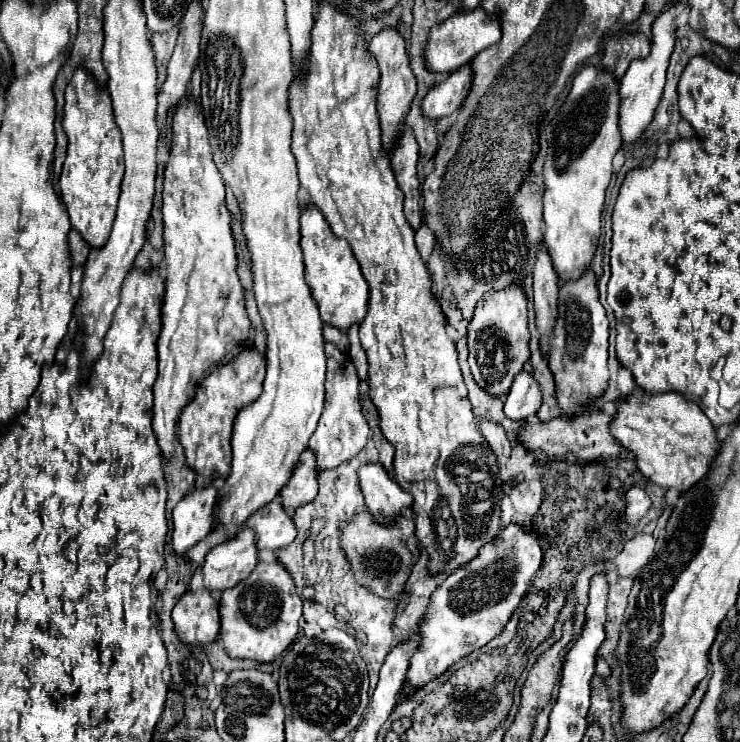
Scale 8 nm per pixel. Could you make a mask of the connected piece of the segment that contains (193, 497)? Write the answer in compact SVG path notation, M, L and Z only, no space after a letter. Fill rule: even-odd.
M208 483L204 489L196 489L188 493L172 513L174 531L172 531L172 547L178 555L190 551L196 543L200 543L212 529L212 511L216 507L216 487Z

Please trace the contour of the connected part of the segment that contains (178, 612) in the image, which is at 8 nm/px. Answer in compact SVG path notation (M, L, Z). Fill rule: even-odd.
M206 589L186 591L172 609L172 621L174 631L182 643L186 645L212 643L220 631L218 599Z

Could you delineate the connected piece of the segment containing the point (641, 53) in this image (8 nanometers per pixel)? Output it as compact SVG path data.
M622 33L620 37L606 37L604 39L604 57L602 65L620 79L626 69L630 67L632 59L644 59L650 55L650 39L642 33Z

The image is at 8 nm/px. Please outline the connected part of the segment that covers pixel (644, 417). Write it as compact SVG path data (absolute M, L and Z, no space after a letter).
M636 389L632 397L618 403L612 435L634 453L638 469L648 479L664 489L674 487L680 493L692 489L710 473L720 449L716 427L698 405L686 401L678 393L652 395L644 389Z

